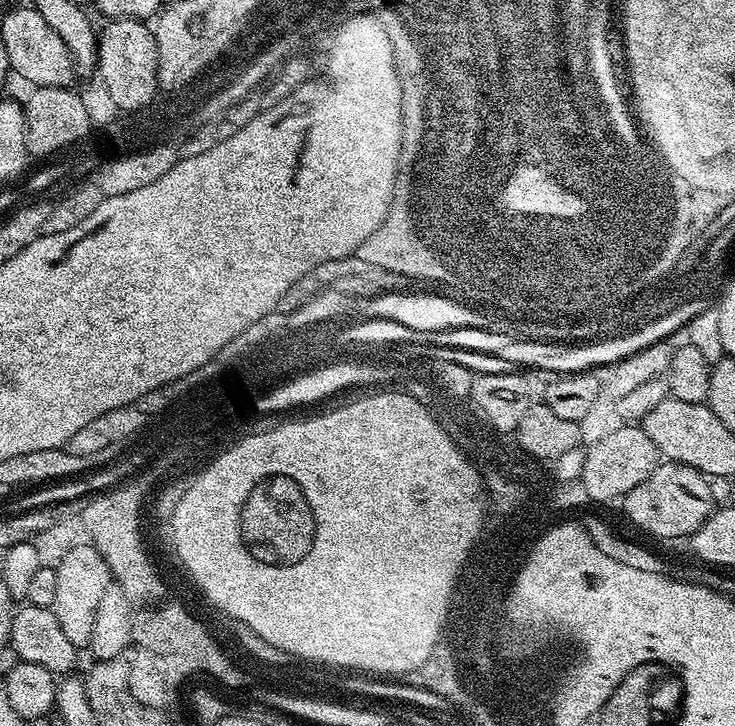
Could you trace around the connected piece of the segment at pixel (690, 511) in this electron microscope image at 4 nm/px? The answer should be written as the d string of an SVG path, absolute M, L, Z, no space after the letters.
M660 462L646 482L638 482L634 490L622 497L624 512L629 522L648 536L657 536L660 540L676 540L679 536L688 538L714 511L712 488L708 484L711 484L709 477L697 469L684 464Z

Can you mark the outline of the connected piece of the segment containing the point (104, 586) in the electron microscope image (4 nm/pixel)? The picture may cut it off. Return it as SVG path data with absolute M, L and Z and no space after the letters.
M91 543L76 544L64 557L60 564L55 565L58 574L58 586L56 587L52 613L58 618L62 625L62 631L66 638L74 642L77 650L91 645L94 634L94 618L100 605L102 594L106 594L109 584L113 583L112 571L106 566L102 554L93 548Z

